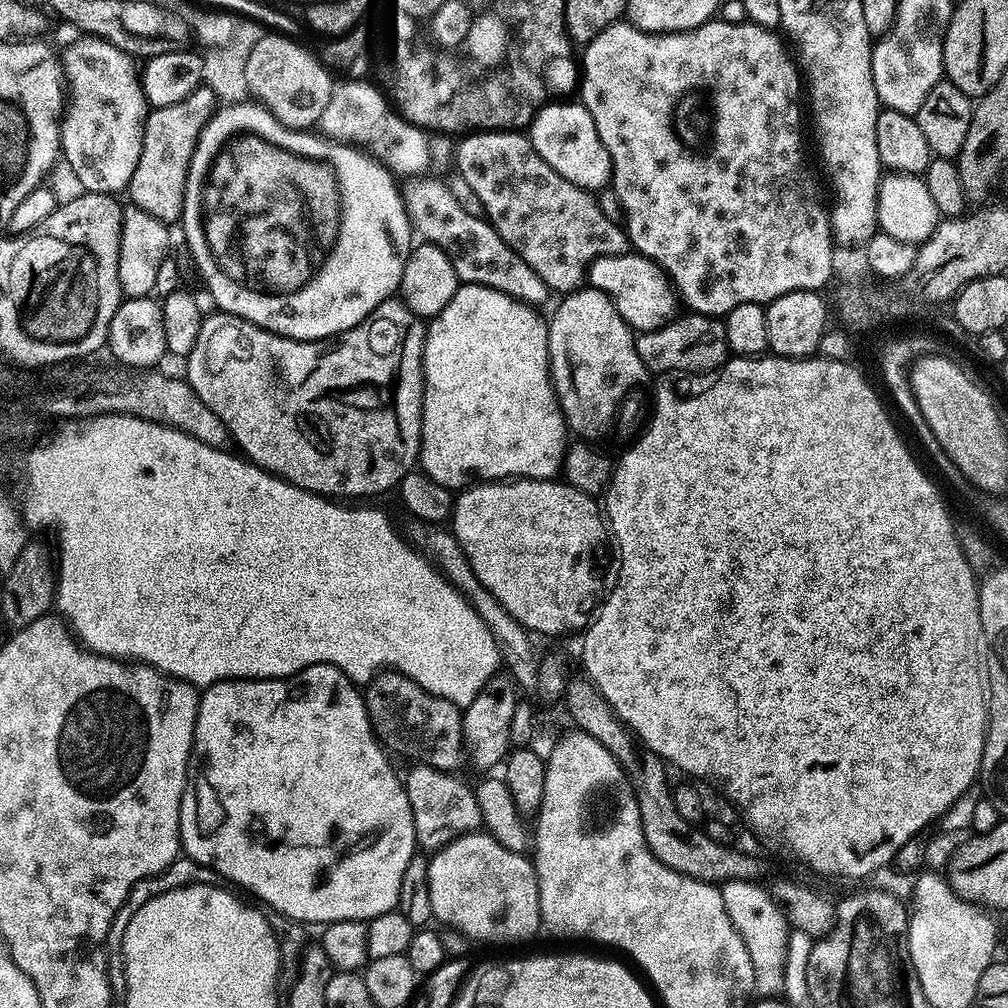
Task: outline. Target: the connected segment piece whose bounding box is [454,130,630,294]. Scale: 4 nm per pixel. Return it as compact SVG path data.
M520 130L478 132L468 134L459 142L455 161L460 166L459 179L465 180L481 198L486 219L503 240L542 278L553 293L575 292L585 283L588 267L603 256L623 256L629 251L627 231L619 223L610 221L599 208L597 197L589 189L566 182L534 150L531 139Z

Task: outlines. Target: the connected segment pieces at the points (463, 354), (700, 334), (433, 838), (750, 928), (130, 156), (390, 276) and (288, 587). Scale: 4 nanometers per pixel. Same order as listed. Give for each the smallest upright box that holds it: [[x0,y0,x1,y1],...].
[[419,283,570,490],[636,314,729,373],[403,764,481,850],[721,880,790,998],[60,34,150,194],[182,102,414,340],[22,416,502,710]]

